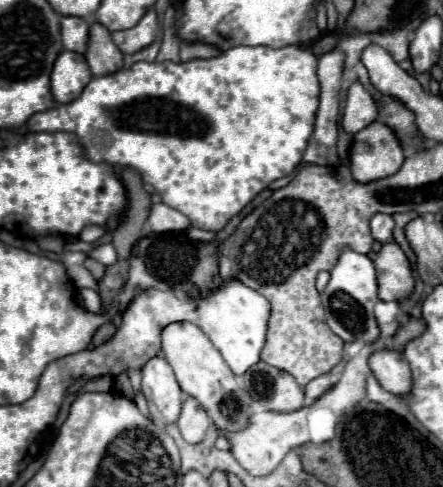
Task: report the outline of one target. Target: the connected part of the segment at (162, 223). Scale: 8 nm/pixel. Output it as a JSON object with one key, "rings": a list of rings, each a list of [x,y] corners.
{"rings":[[[151,204],[151,210],[149,210],[149,218],[147,218],[147,224],[149,228],[155,232],[155,234],[163,234],[163,232],[183,232],[187,230],[191,224],[189,224],[189,218],[185,214],[181,214],[179,210],[167,206],[167,204]]]}

